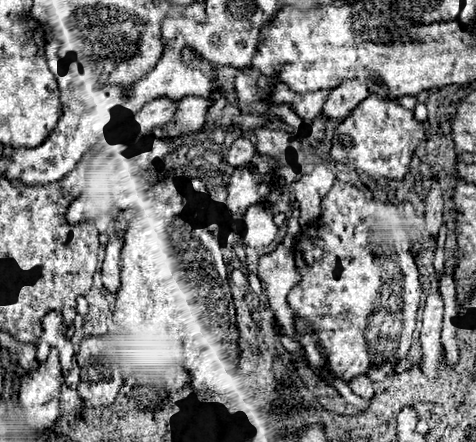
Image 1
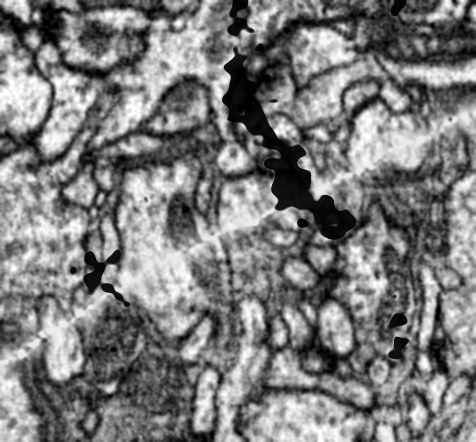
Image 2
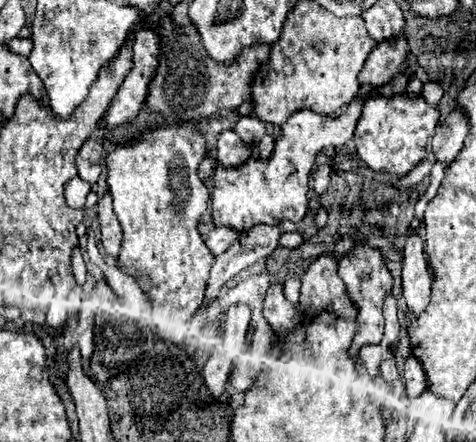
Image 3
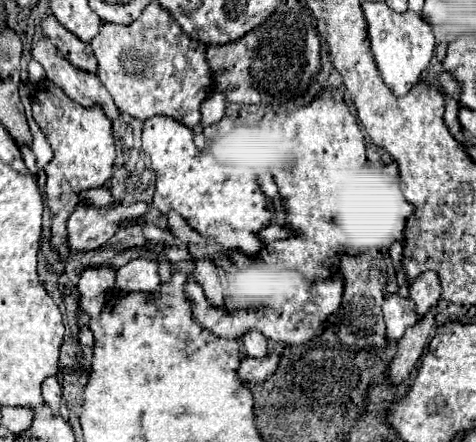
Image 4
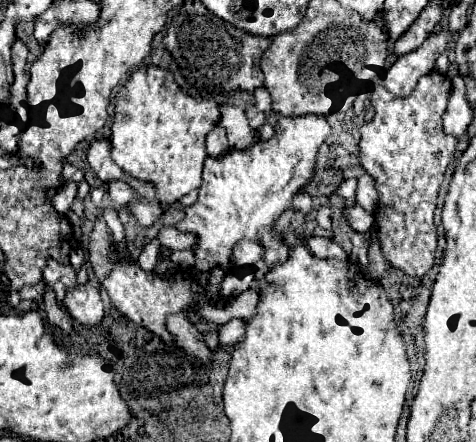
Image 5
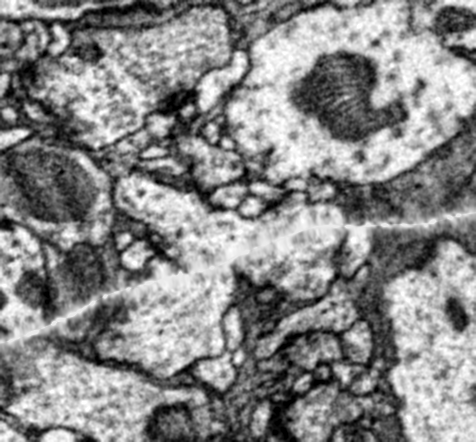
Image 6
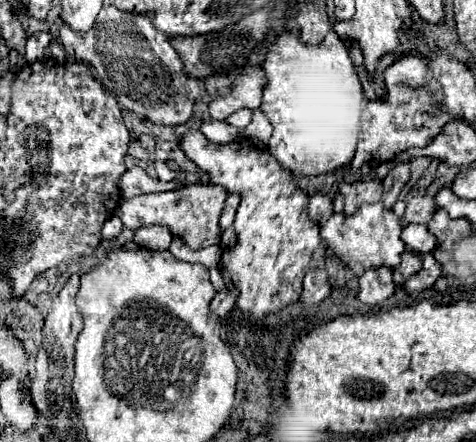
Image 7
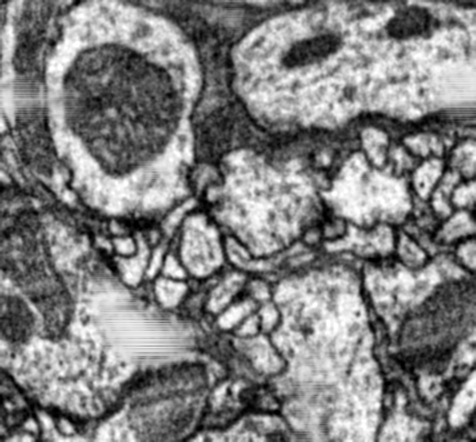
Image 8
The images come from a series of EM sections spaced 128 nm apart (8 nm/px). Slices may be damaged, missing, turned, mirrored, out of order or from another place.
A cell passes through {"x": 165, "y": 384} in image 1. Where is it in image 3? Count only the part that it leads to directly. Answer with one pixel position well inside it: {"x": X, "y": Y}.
{"x": 257, "y": 244}

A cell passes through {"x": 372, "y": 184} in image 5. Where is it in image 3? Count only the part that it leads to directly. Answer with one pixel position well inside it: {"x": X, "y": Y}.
{"x": 416, "y": 176}

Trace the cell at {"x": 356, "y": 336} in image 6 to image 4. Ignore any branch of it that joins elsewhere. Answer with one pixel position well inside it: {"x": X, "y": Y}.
{"x": 398, "y": 310}

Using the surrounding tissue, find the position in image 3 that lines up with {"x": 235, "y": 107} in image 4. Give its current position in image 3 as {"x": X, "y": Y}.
{"x": 232, "y": 103}

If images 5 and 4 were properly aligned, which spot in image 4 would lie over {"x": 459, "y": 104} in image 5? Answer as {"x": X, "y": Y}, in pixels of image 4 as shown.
{"x": 21, "y": 108}

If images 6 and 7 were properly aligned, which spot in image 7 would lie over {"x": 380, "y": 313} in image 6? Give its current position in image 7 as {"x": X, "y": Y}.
{"x": 359, "y": 323}

